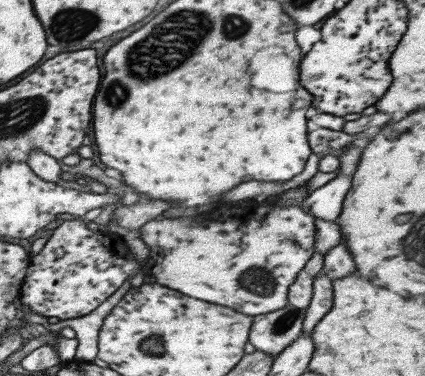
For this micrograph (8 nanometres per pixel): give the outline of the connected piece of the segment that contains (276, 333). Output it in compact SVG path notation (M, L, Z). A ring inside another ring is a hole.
M289 303L271 313L256 315L252 319L248 341L275 359L285 346L299 337L305 316L305 310Z

